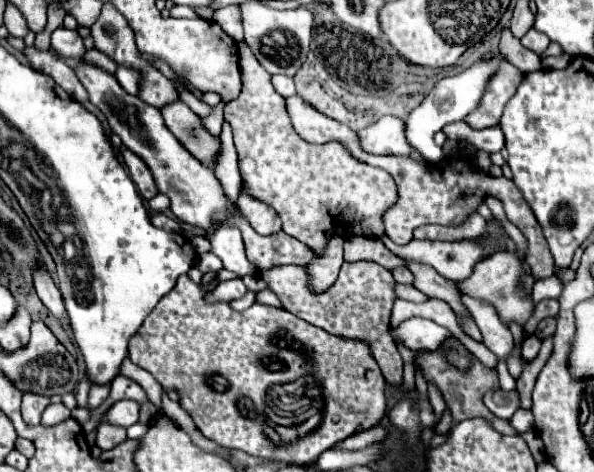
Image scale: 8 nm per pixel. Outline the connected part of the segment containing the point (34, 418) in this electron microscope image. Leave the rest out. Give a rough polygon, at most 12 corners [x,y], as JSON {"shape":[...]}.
{"shape":[[26,391],[22,417],[38,425],[50,397]]}

